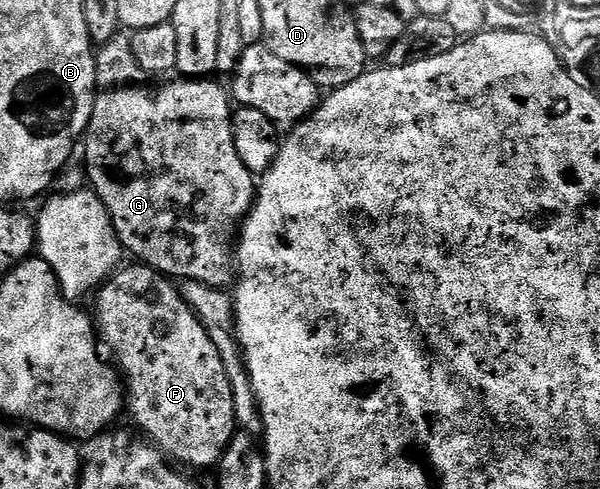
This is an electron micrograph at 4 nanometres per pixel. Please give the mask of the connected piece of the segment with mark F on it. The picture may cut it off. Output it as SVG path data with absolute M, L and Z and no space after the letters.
M135 262L132 265L132 268L120 267L98 289L97 295L94 297L94 300L96 299L95 312L93 311L93 320L97 325L98 335L101 337L102 343L104 340L115 351L115 356L119 359L119 364L117 363L118 371L125 377L126 411L128 413L131 411L132 418L139 423L140 429L138 428L138 431L148 441L158 445L172 461L178 462L180 465L188 464L191 468L214 469L219 461L223 459L223 452L229 446L229 442L237 431L234 416L233 390L230 389L229 378L226 377L224 363L221 362L221 354L219 353L216 337L212 333L211 336L207 333L206 326L195 317L194 310L183 301L182 294L174 288L176 285L168 277L164 276L162 272L156 272L154 268L147 267L145 264Z

